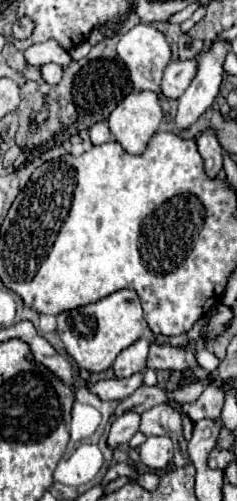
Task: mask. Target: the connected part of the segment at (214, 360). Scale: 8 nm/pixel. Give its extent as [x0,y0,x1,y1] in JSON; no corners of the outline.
[193,340,221,372]

